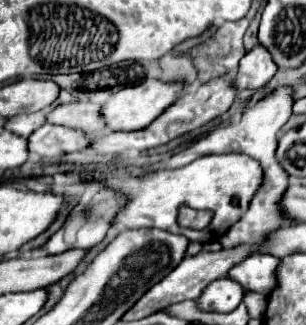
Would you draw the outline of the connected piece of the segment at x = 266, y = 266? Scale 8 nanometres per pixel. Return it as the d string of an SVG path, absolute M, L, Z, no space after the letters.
M253 254L241 264L233 266L229 270L229 276L247 290L273 290L277 284L275 280L277 264L279 264L279 258L275 256Z

